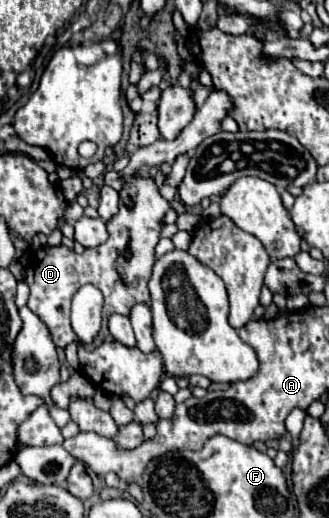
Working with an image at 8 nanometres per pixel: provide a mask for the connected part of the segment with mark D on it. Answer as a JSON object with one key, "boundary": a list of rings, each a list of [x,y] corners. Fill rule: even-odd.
{"boundary":[[[135,174],[125,178],[123,188],[119,190],[119,212],[107,222],[109,238],[105,244],[89,250],[85,248],[83,254],[75,254],[65,246],[57,246],[57,248],[45,246],[35,252],[25,272],[25,280],[31,288],[27,306],[47,324],[53,336],[53,342],[57,346],[65,348],[69,342],[79,344],[79,338],[71,328],[69,314],[71,314],[71,298],[83,284],[97,286],[105,296],[103,326],[91,344],[81,344],[87,350],[93,350],[103,342],[103,336],[107,334],[109,314],[113,312],[127,314],[131,310],[131,304],[137,304],[137,302],[145,304],[149,300],[147,282],[155,262],[155,246],[159,242],[159,232],[161,232],[159,222],[169,208],[171,206],[159,194],[155,180],[147,174]],[[113,272],[121,276],[121,282],[113,282],[113,276],[115,276]]]}

